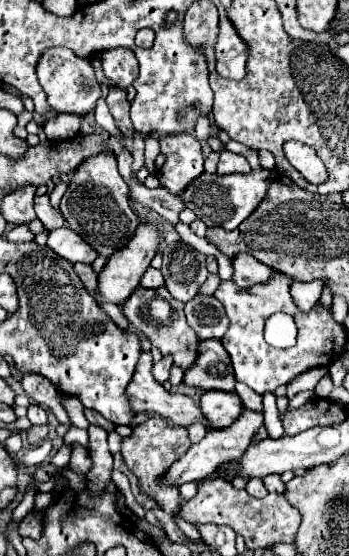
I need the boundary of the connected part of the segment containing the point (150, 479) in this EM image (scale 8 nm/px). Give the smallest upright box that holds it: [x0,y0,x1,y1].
[122,416,190,514]

